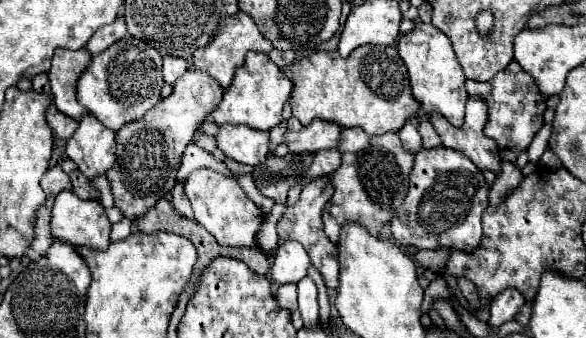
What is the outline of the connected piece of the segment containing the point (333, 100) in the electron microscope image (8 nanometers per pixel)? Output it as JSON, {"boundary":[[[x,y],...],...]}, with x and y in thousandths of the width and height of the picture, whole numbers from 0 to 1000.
{"boundary":[[[621,130],[594,172],[584,172],[577,148],[543,148],[502,178],[488,225],[498,237],[498,337],[515,373],[553,349],[587,379],[611,373],[631,402],[652,402],[659,391],[679,391],[713,331],[706,284],[700,284],[700,249],[693,249],[693,195],[679,178],[679,148],[669,136]]]}

